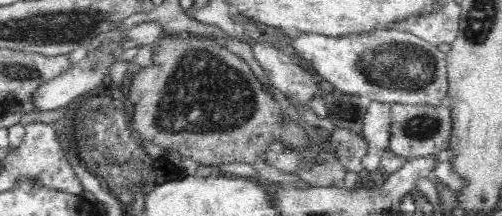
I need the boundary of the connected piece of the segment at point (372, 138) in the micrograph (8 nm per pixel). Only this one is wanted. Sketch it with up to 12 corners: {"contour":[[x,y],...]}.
{"contour":[[372,100],[363,120],[368,146],[390,149],[391,106]]}

